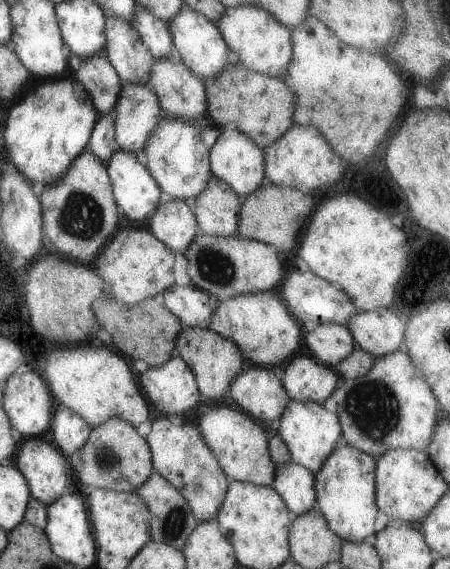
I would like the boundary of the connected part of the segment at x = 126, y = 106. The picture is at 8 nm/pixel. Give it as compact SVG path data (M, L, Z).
M125 83L119 93L119 101L113 109L115 119L115 141L121 151L129 151L142 156L143 147L147 147L147 139L151 139L151 131L159 125L164 113L160 107L157 95L148 83Z

